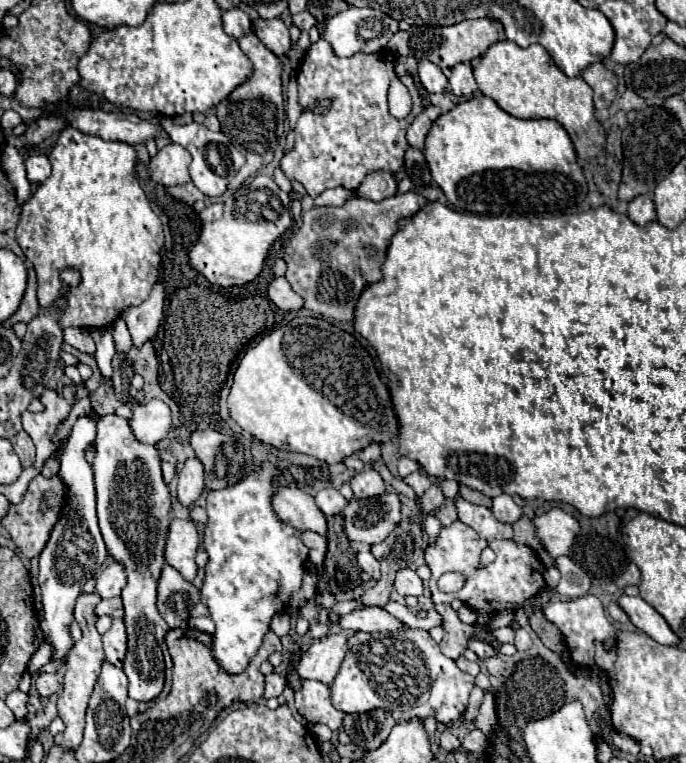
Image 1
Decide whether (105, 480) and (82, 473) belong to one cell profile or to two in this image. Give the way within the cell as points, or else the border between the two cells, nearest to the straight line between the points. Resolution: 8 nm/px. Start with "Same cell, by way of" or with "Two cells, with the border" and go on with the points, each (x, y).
Two cells, with the border (93, 464), (94, 483), (96, 486), (97, 495), (97, 518), (99, 521), (99, 528), (104, 543), (106, 544), (109, 556)

